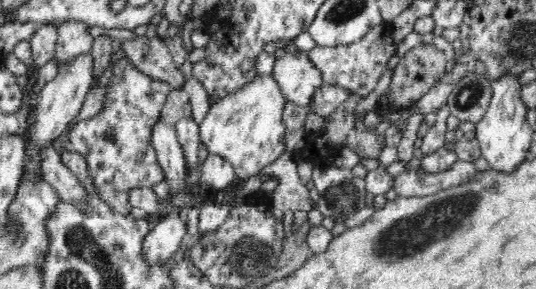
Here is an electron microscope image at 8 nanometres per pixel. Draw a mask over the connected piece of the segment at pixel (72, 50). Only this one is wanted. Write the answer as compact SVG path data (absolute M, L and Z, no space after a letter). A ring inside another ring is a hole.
M69 21L57 27L57 45L51 60L64 65L91 49L94 38L84 23Z

